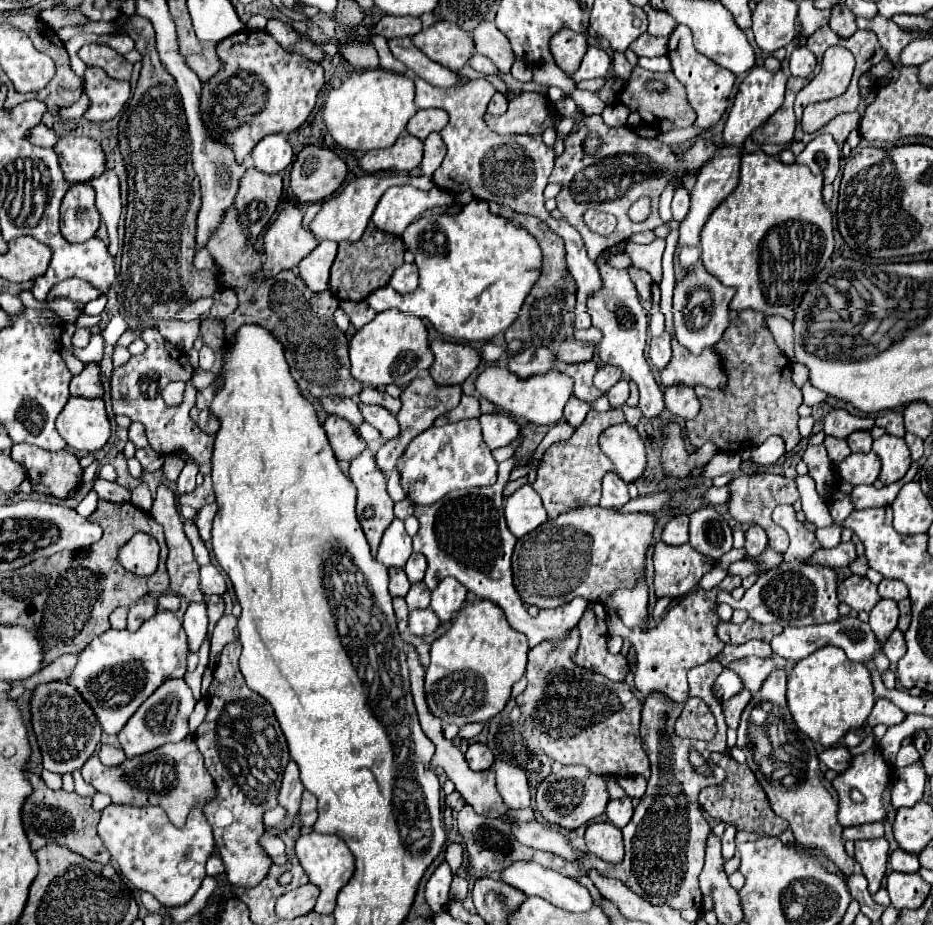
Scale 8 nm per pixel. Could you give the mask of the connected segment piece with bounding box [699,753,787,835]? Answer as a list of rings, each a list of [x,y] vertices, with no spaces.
[[[713,753],[713,763],[723,767],[727,771],[727,781],[721,787],[707,787],[699,793],[699,805],[713,817],[723,823],[731,823],[737,827],[737,831],[749,831],[749,833],[763,833],[763,835],[781,835],[787,829],[787,821],[777,817],[767,801],[765,791],[757,783],[753,771],[745,763],[737,763],[725,753]]]

